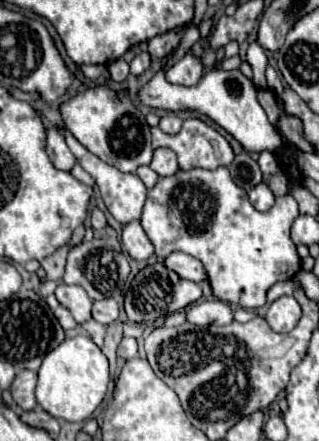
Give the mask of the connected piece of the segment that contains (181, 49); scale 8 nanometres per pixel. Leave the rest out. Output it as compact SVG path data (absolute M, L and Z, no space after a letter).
M190 26L182 36L180 44L174 51L174 56L169 59L167 67L171 67L176 62L181 60L192 48L192 46L201 39L199 30L195 26Z

